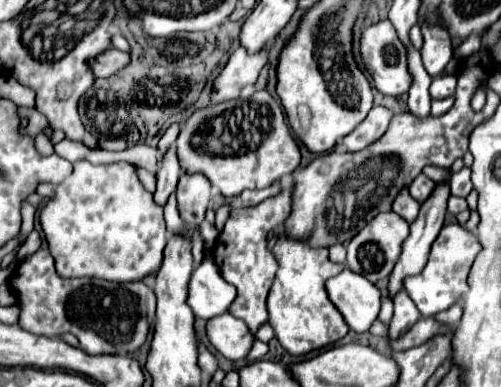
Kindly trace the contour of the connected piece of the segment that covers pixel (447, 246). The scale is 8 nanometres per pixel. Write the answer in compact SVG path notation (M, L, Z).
M450 223L450 225L442 227L440 235L432 243L426 267L418 275L404 279L404 289L408 291L410 299L416 303L422 317L432 317L440 311L450 309L454 303L458 303L466 295L468 273L470 273L470 267L472 267L474 259L478 257L480 249L482 249L482 245L480 245L478 237L474 233L470 233L468 229L464 229L462 225Z

